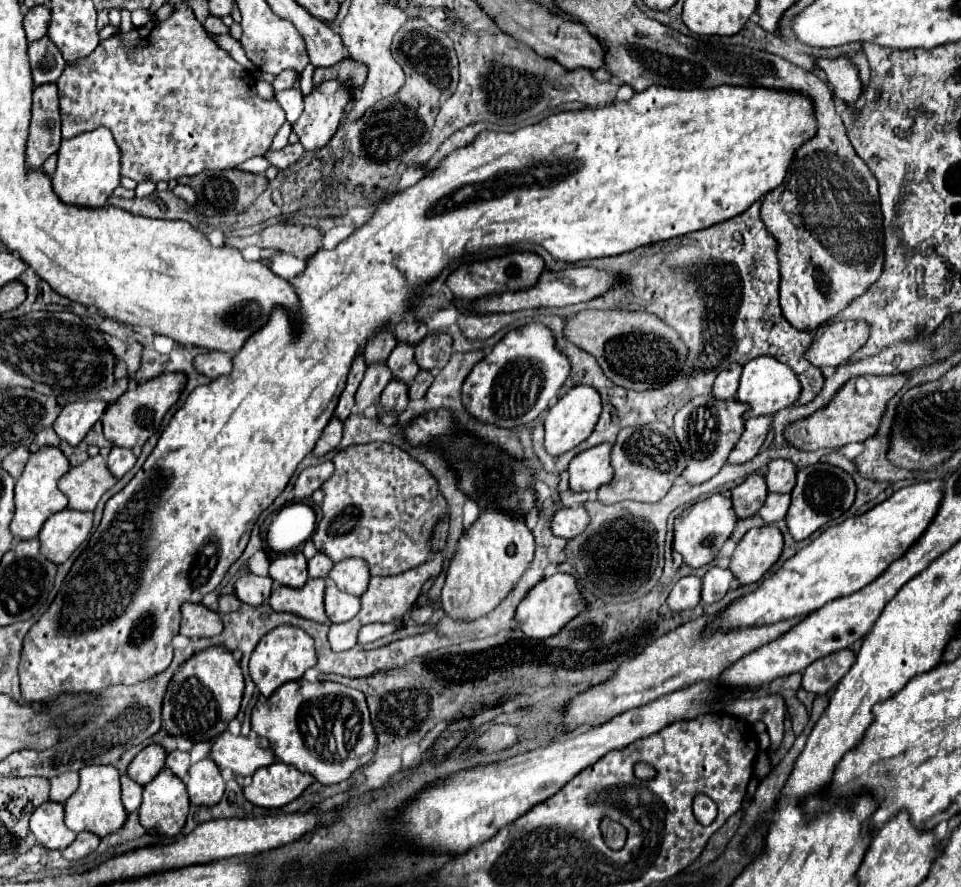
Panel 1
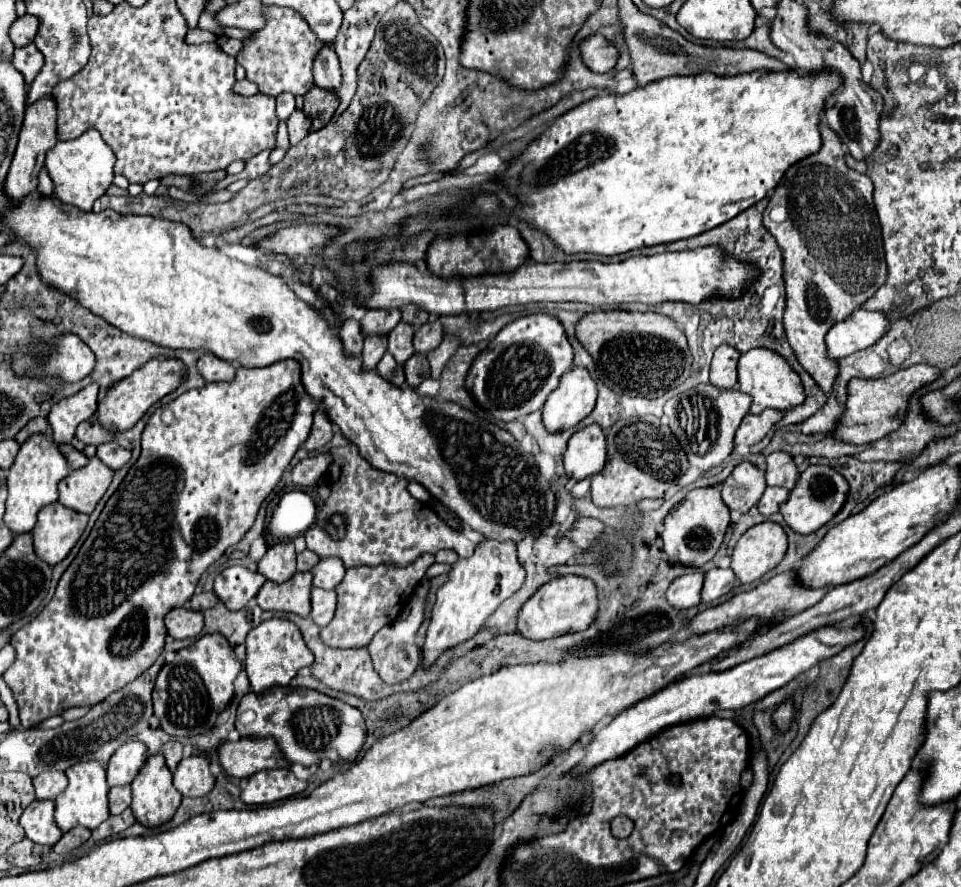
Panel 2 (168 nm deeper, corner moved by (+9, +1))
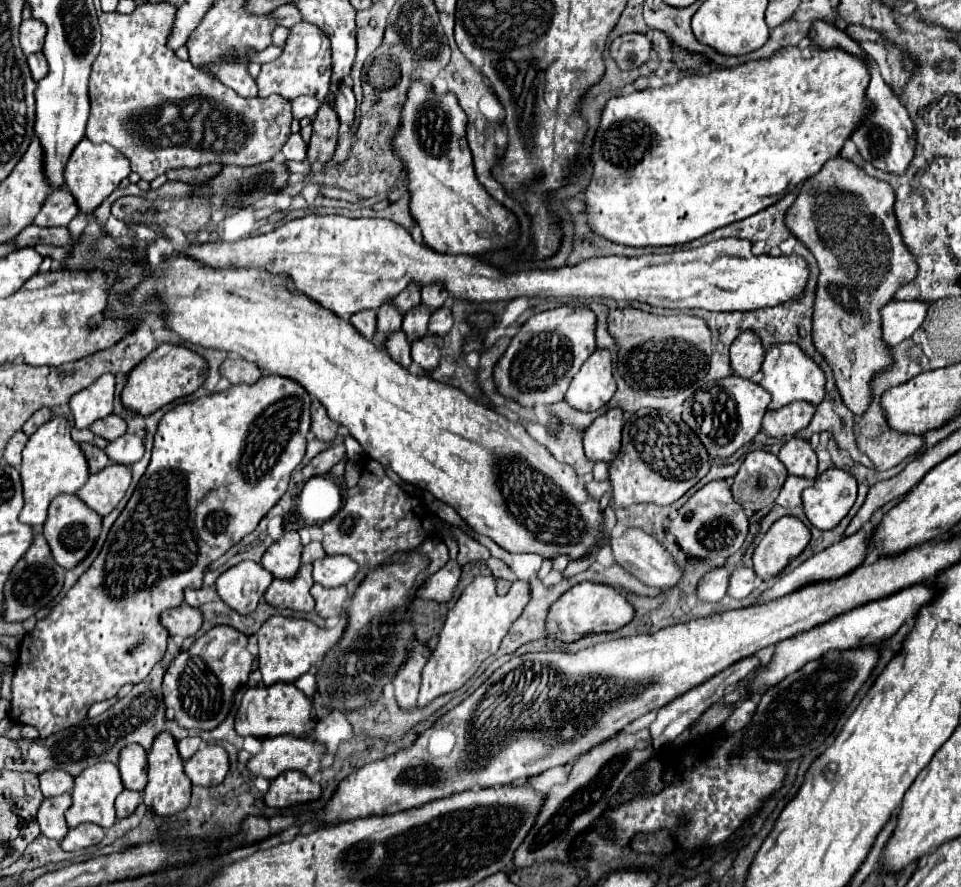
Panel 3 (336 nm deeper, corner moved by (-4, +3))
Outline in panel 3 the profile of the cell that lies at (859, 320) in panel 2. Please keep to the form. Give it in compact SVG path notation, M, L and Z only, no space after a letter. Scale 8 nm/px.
M890 301L882 309L882 331L888 345L910 339L926 319L930 303L926 301Z

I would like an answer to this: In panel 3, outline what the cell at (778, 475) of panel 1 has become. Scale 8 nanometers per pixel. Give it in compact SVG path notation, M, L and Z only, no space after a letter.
M800 437L788 439L782 445L782 449L778 453L778 459L784 463L784 467L788 469L790 475L814 479L816 473L818 473L816 451L812 449L810 441L806 441L806 439L800 439Z

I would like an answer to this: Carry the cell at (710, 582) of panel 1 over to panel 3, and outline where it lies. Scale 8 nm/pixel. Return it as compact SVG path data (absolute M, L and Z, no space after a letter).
M740 567L740 569L732 571L730 589L728 589L730 597L744 599L744 597L748 597L754 591L754 587L756 587L756 573L754 573L754 569Z

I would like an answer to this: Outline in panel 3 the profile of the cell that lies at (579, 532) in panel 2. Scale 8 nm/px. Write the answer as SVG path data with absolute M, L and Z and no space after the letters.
M628 529L622 537L612 537L610 547L614 551L616 563L622 565L628 573L632 573L636 579L640 579L648 587L670 589L670 587L678 585L682 579L682 571L676 567L672 555L666 551L666 547L662 547L652 535L648 535L640 529Z

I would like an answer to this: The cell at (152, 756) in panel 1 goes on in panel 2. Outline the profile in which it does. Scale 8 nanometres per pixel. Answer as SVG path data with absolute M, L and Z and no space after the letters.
M141 741L123 743L123 747L119 747L119 751L115 751L115 755L109 761L107 783L111 787L129 785L137 777L137 771L143 769L147 757L149 753L147 753L145 743Z

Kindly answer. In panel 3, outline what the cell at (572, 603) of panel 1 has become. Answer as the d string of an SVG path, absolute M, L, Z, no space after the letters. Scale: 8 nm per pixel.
M578 583L550 607L546 627L548 627L548 635L552 639L564 641L564 643L574 643L586 635L618 631L624 625L628 625L628 621L632 621L632 617L634 617L634 607L616 589L612 589L608 585Z

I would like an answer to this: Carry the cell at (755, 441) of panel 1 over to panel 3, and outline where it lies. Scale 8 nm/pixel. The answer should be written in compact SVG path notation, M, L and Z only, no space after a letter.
M796 401L782 409L768 411L762 421L762 433L770 437L792 437L808 427L810 419L814 417L814 411L816 407L806 401Z

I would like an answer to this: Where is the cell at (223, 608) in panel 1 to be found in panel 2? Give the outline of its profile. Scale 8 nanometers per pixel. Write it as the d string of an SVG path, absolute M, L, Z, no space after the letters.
M201 593L201 595L193 595L191 597L191 609L195 611L205 611L209 607L213 607L219 601L219 597L215 593Z

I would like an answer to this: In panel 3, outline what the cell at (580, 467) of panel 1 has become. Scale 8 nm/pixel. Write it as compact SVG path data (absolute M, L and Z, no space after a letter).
M608 409L584 431L584 451L590 461L610 463L620 451L622 409Z

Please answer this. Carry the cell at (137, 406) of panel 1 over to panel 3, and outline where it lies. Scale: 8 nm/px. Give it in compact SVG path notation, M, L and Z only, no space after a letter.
M164 343L132 369L132 373L128 375L128 383L122 391L122 403L132 413L150 415L180 397L192 395L204 383L206 377L208 377L208 363L198 353L186 349L184 345Z

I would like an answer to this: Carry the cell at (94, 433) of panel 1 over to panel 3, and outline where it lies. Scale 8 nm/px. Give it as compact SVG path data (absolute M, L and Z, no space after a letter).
M108 415L108 417L98 419L96 423L92 423L90 429L92 429L94 435L104 437L106 441L114 441L120 435L126 433L126 421L122 417L118 417L118 415Z

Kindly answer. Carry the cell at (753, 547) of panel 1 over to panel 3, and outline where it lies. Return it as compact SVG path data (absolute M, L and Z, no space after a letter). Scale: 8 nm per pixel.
M798 517L778 519L754 551L754 571L762 581L776 577L810 541L810 529Z

